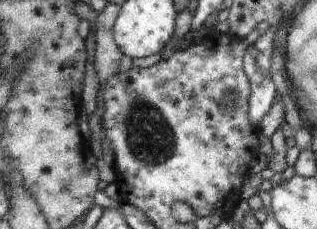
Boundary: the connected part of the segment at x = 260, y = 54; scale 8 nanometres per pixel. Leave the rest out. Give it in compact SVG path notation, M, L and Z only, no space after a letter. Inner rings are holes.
M270 26L269 30L254 44L251 44L244 53L243 65L250 85L248 116L249 121L255 126L261 124L278 95L271 73L271 58L277 32L279 30ZM248 53L251 53L251 57Z

